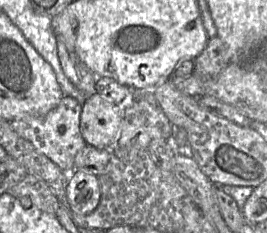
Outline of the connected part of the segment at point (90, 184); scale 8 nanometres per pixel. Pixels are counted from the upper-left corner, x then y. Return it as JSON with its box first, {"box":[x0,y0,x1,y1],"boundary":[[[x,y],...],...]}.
{"box":[66,170,101,215],"boundary":[[[81,170],[69,173],[66,195],[72,212],[80,215],[92,213],[101,198],[98,176]]]}

